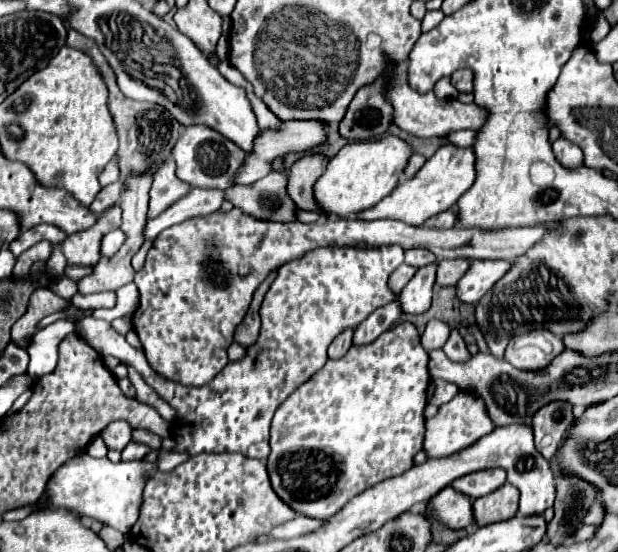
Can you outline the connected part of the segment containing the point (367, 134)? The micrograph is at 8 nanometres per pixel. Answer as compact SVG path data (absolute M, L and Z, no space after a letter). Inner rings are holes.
M373 83L363 87L351 101L343 121L339 123L339 133L345 139L369 141L379 139L387 133L393 117L393 107L383 97L383 85Z

